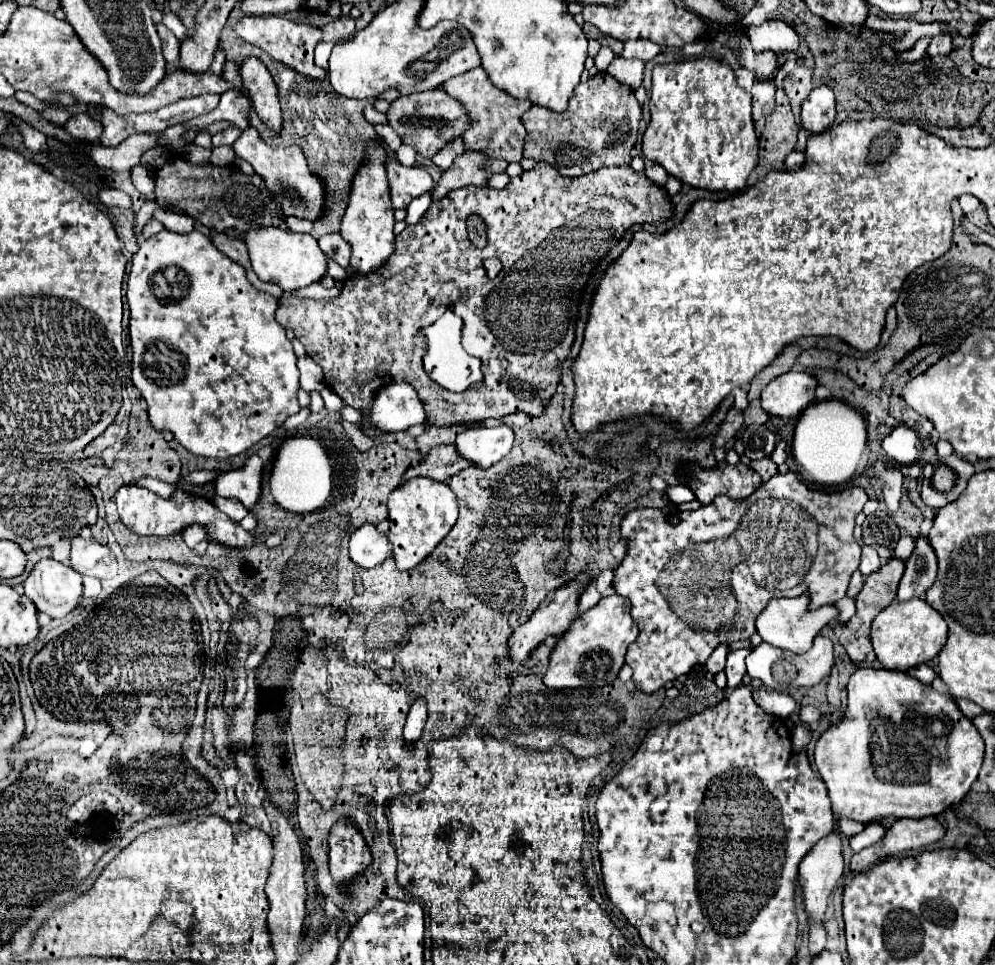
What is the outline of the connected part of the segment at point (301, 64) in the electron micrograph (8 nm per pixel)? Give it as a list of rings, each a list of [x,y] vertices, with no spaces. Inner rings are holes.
[[[245,15],[235,23],[235,31],[247,43],[257,45],[263,51],[267,51],[275,61],[281,61],[283,65],[287,65],[291,69],[297,69],[297,73],[301,73],[301,75],[323,79],[325,77],[325,69],[321,69],[321,67],[317,67],[313,63],[313,51],[315,51],[317,43],[321,39],[327,39],[325,35],[337,35],[339,41],[341,39],[349,39],[355,33],[355,23],[353,23],[351,17],[343,15],[343,17],[327,23],[325,27],[317,29],[317,27],[311,27],[311,25],[293,23],[293,21],[289,21],[285,17],[279,17],[279,15],[259,15],[259,17],[257,15]]]

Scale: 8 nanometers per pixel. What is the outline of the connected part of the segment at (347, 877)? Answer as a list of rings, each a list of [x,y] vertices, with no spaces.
[[[341,819],[329,835],[329,869],[337,885],[343,885],[363,873],[371,863],[369,847],[361,833],[349,821]]]

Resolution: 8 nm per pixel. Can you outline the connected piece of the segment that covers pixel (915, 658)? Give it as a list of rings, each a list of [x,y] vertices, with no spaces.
[[[925,599],[893,601],[883,613],[879,613],[871,627],[871,641],[877,659],[885,669],[907,671],[919,663],[927,663],[943,649],[947,641],[947,625],[941,613],[937,613]]]

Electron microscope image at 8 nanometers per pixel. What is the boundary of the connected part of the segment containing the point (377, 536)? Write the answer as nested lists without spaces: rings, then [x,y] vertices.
[[[363,525],[355,529],[349,541],[349,555],[351,561],[363,569],[373,569],[381,565],[391,555],[387,535],[379,533],[373,525]]]

